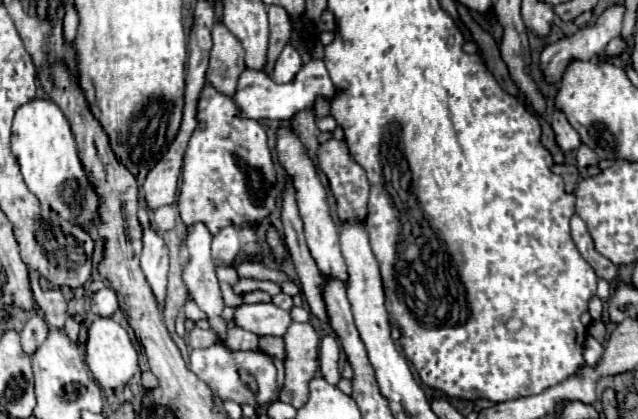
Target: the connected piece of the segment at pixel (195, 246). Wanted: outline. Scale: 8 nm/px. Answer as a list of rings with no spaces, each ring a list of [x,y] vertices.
[[[196,222],[192,226],[186,228],[186,248],[188,248],[188,264],[182,270],[182,280],[192,296],[192,300],[200,306],[200,310],[204,310],[208,314],[208,322],[212,326],[212,330],[218,334],[220,340],[224,340],[226,334],[226,322],[220,316],[222,308],[224,308],[224,300],[220,294],[220,286],[218,286],[218,278],[216,278],[216,270],[214,270],[214,262],[212,262],[212,254],[210,254],[210,244],[212,244],[212,234],[206,228],[206,224]]]

